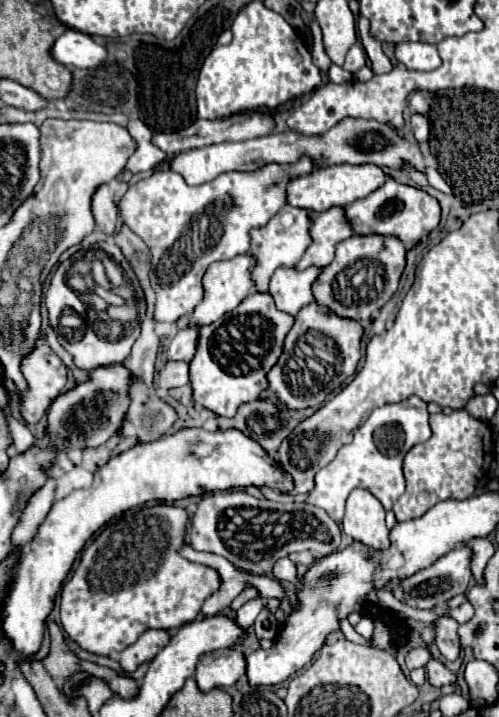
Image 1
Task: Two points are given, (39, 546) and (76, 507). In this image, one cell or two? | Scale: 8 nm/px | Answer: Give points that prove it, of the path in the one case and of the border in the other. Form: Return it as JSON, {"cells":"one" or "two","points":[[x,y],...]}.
{"cells":"one","points":[[53,548]]}

